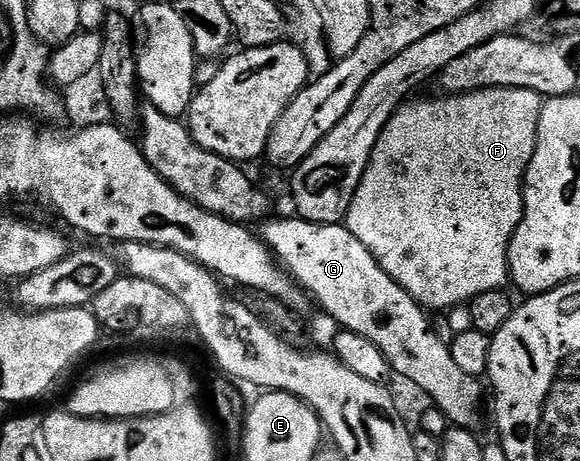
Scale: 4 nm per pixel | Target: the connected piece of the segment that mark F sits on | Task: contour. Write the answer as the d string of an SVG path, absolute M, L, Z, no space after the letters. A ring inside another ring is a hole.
M499 86L493 90L474 90L471 94L439 97L428 98L425 102L409 100L388 121L378 144L372 150L370 160L366 164L366 172L358 184L358 192L354 192L354 200L350 204L346 219L348 231L354 236L358 236L358 240L362 240L362 244L366 244L366 248L370 248L374 260L378 260L380 267L402 289L410 292L410 296L414 296L418 305L432 312L448 310L451 306L461 305L460 307L463 307L471 302L474 296L478 296L482 292L499 290L509 281L508 249L510 240L524 215L524 172L534 156L542 105L541 95L535 94L533 90L507 90L505 86Z

